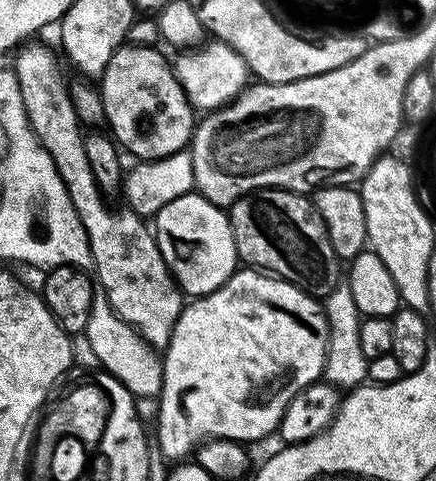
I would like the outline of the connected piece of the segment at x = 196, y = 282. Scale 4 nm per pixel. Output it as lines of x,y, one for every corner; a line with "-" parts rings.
188,193
169,201
169,205
159,207
155,213
153,234
161,249
161,257
167,262
167,268
174,275
176,283
188,296
202,297
213,293
230,275
235,274
237,270
235,238
233,237
231,220
224,208
218,207
216,203
210,203
204,195

